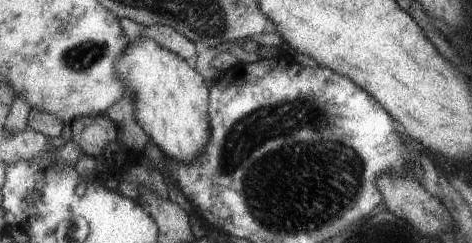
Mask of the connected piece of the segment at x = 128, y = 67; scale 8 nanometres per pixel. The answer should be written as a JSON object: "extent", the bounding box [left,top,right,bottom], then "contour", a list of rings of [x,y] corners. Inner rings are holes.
{"extent":[120,39,212,163],"contour":[[[140,39],[120,59],[120,73],[136,89],[136,115],[162,153],[178,163],[198,163],[212,145],[212,87],[190,65],[152,39]]]}

